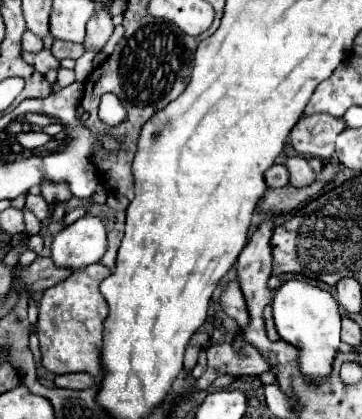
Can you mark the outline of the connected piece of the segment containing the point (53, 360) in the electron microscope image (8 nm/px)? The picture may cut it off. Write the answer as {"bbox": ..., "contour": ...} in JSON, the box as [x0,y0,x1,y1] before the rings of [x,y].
{"bbox":[38,263,112,379],"contour":[[[96,263],[80,271],[74,271],[68,279],[54,287],[48,287],[40,299],[38,315],[38,341],[42,353],[42,365],[60,373],[90,373],[96,379],[102,377],[100,367],[100,345],[102,345],[102,319],[106,319],[108,305],[98,291],[100,281],[112,273],[108,267]]]}

